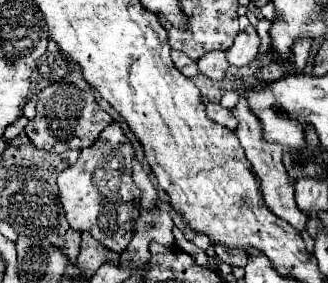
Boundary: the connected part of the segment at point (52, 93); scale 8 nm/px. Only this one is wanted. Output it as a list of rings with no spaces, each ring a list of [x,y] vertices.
[[[66,62],[66,66],[70,70],[62,76],[62,80],[52,82],[50,86],[40,90],[38,100],[36,100],[36,118],[32,118],[24,128],[26,136],[30,138],[30,142],[36,148],[42,148],[42,150],[48,150],[54,154],[60,154],[66,150],[84,150],[84,148],[92,146],[98,140],[98,134],[112,122],[112,116],[106,110],[102,110],[100,104],[96,102],[96,90],[82,78],[82,70],[78,70],[78,66],[74,66],[72,62]]]

